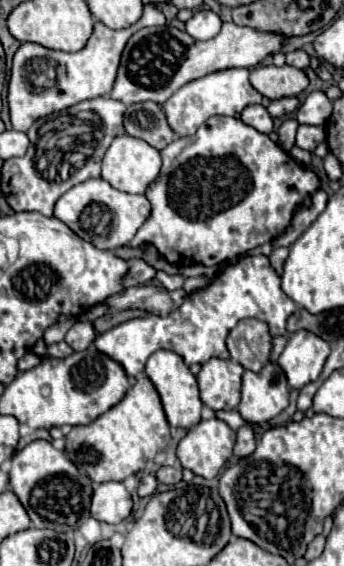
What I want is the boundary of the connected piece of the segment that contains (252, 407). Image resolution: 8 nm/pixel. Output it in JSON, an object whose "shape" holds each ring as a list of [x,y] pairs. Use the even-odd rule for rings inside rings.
{"shape":[[[267,362],[259,372],[245,370],[241,384],[239,414],[243,420],[261,424],[289,406],[289,384],[277,362]]]}

